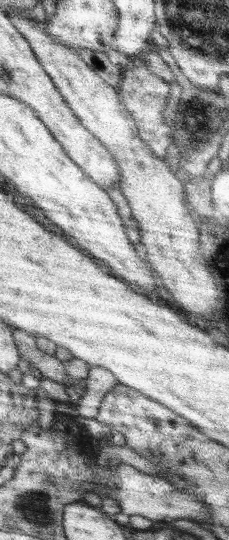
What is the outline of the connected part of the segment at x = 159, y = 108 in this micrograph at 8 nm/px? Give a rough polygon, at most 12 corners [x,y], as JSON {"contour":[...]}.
{"contour":[[138,60],[122,70],[121,102],[142,141],[169,158],[169,82]]}

